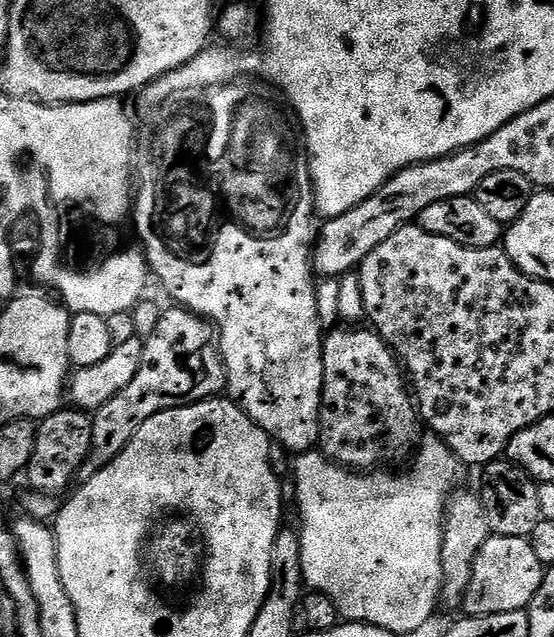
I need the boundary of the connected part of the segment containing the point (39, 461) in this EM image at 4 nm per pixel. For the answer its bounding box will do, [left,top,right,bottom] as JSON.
[26,409,92,496]

